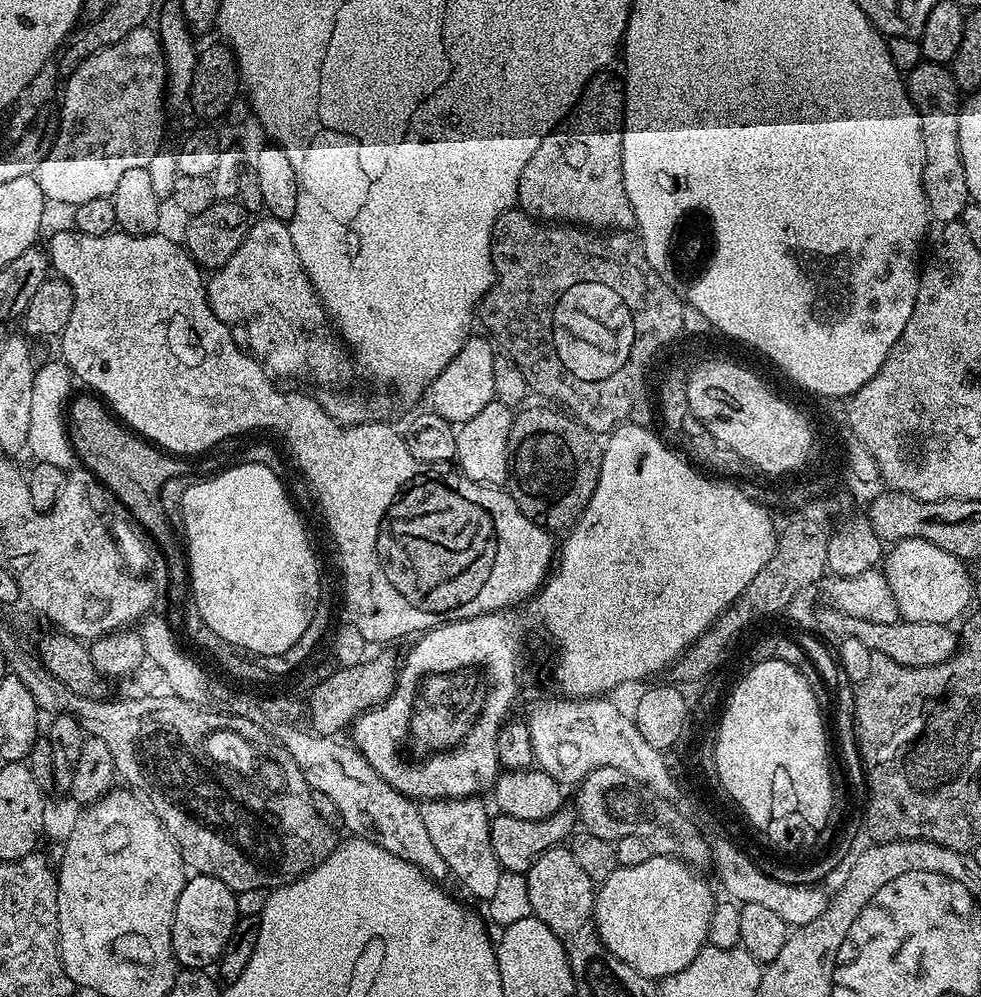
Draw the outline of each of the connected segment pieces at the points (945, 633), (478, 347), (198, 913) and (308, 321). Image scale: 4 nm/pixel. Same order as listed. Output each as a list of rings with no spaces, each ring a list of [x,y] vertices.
[[[835,617],[832,621],[832,632],[841,637],[852,637],[857,642],[862,642],[871,652],[886,654],[886,658],[894,658],[902,666],[911,668],[929,668],[935,664],[945,664],[951,660],[958,651],[958,636],[946,624],[934,622],[910,622],[900,618],[894,624],[882,622],[866,622],[857,620],[845,620],[844,617]]]
[[[469,338],[462,346],[462,350],[458,350],[458,354],[450,358],[450,366],[446,366],[446,370],[442,370],[442,374],[438,374],[438,378],[434,378],[426,389],[428,400],[432,403],[429,404],[431,411],[446,418],[454,426],[470,422],[474,414],[480,413],[489,402],[496,399],[494,358],[497,353],[487,339],[484,339],[485,341],[476,339]]]
[[[192,874],[185,879],[182,894],[178,894],[178,906],[174,910],[172,923],[172,953],[176,955],[176,963],[184,970],[208,970],[219,961],[226,942],[230,942],[230,930],[234,930],[238,919],[236,910],[236,893],[226,882],[218,882],[213,876]]]
[[[271,218],[253,219],[242,246],[238,246],[230,262],[215,269],[207,277],[206,287],[208,304],[214,315],[224,324],[241,324],[244,327],[251,355],[255,356],[273,377],[289,376],[292,380],[317,380],[320,384],[344,384],[351,378],[352,368],[354,369],[353,357],[346,351],[328,311],[324,308],[324,303],[318,298],[298,258],[298,250],[294,250],[294,238],[290,238],[285,221]]]

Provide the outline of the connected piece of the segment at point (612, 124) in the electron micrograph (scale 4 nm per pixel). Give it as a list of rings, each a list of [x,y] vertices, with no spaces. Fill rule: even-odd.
[[[605,70],[588,81],[588,85],[582,90],[580,101],[575,108],[569,112],[565,120],[561,120],[556,128],[546,138],[542,138],[542,146],[534,150],[530,162],[526,162],[522,170],[522,178],[518,178],[518,194],[516,202],[520,211],[528,216],[535,216],[541,222],[559,222],[564,226],[579,226],[585,230],[603,230],[605,233],[625,232],[630,230],[630,226],[636,224],[634,218],[634,206],[630,206],[630,198],[626,198],[626,186],[624,185],[624,175],[622,174],[622,138],[624,137],[624,85],[619,75],[611,76],[611,71]]]

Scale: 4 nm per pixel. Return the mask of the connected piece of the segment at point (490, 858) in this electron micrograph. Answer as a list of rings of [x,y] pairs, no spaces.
[[[483,799],[426,800],[419,805],[423,824],[438,854],[445,859],[449,873],[474,899],[487,902],[498,887],[501,874],[498,858],[490,847],[490,812],[484,809]]]

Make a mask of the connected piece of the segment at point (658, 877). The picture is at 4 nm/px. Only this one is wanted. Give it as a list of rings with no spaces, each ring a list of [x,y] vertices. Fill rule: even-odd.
[[[653,854],[639,866],[618,866],[614,874],[610,874],[610,878],[599,885],[596,893],[596,929],[610,954],[622,958],[626,966],[649,978],[678,974],[678,970],[686,970],[686,966],[694,962],[694,958],[708,943],[710,918],[718,900],[712,897],[711,886],[691,871],[695,872],[685,861]]]

